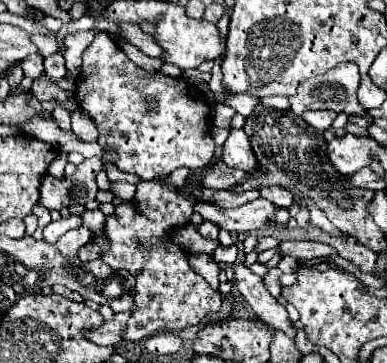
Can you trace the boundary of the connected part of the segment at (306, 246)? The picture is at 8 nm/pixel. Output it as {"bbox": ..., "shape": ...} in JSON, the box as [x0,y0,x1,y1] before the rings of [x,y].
{"bbox":[280,241,336,259],"shape":[[[284,241],[280,245],[282,255],[292,255],[296,259],[314,259],[314,257],[328,257],[336,255],[332,247],[326,243],[312,243],[312,241]]]}

